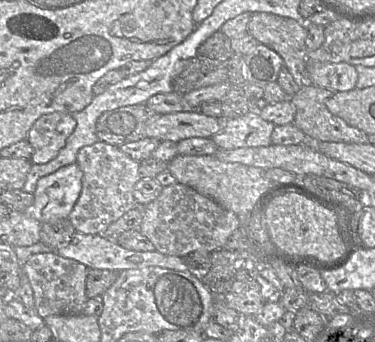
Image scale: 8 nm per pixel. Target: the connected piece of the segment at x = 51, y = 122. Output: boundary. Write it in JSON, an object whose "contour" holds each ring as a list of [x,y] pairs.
{"contour":[[[52,112],[40,116],[26,138],[33,147],[31,163],[43,164],[53,160],[65,146],[76,124],[75,118],[69,113]]]}

